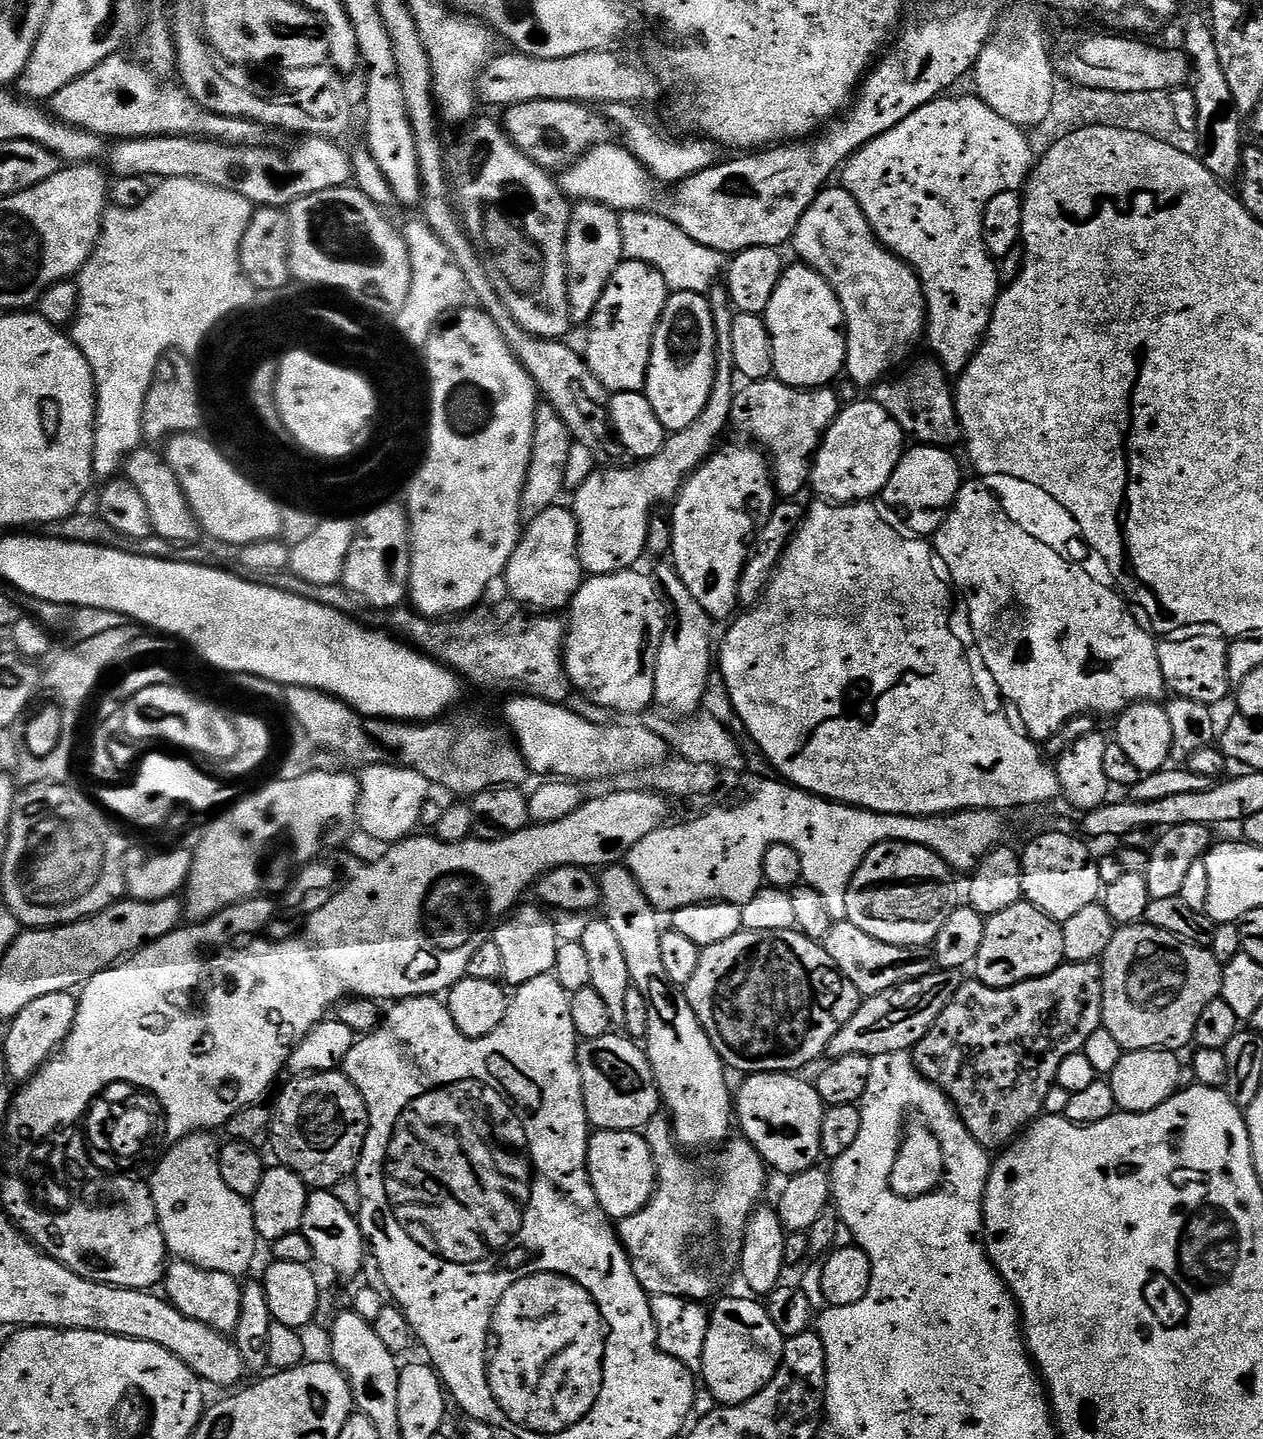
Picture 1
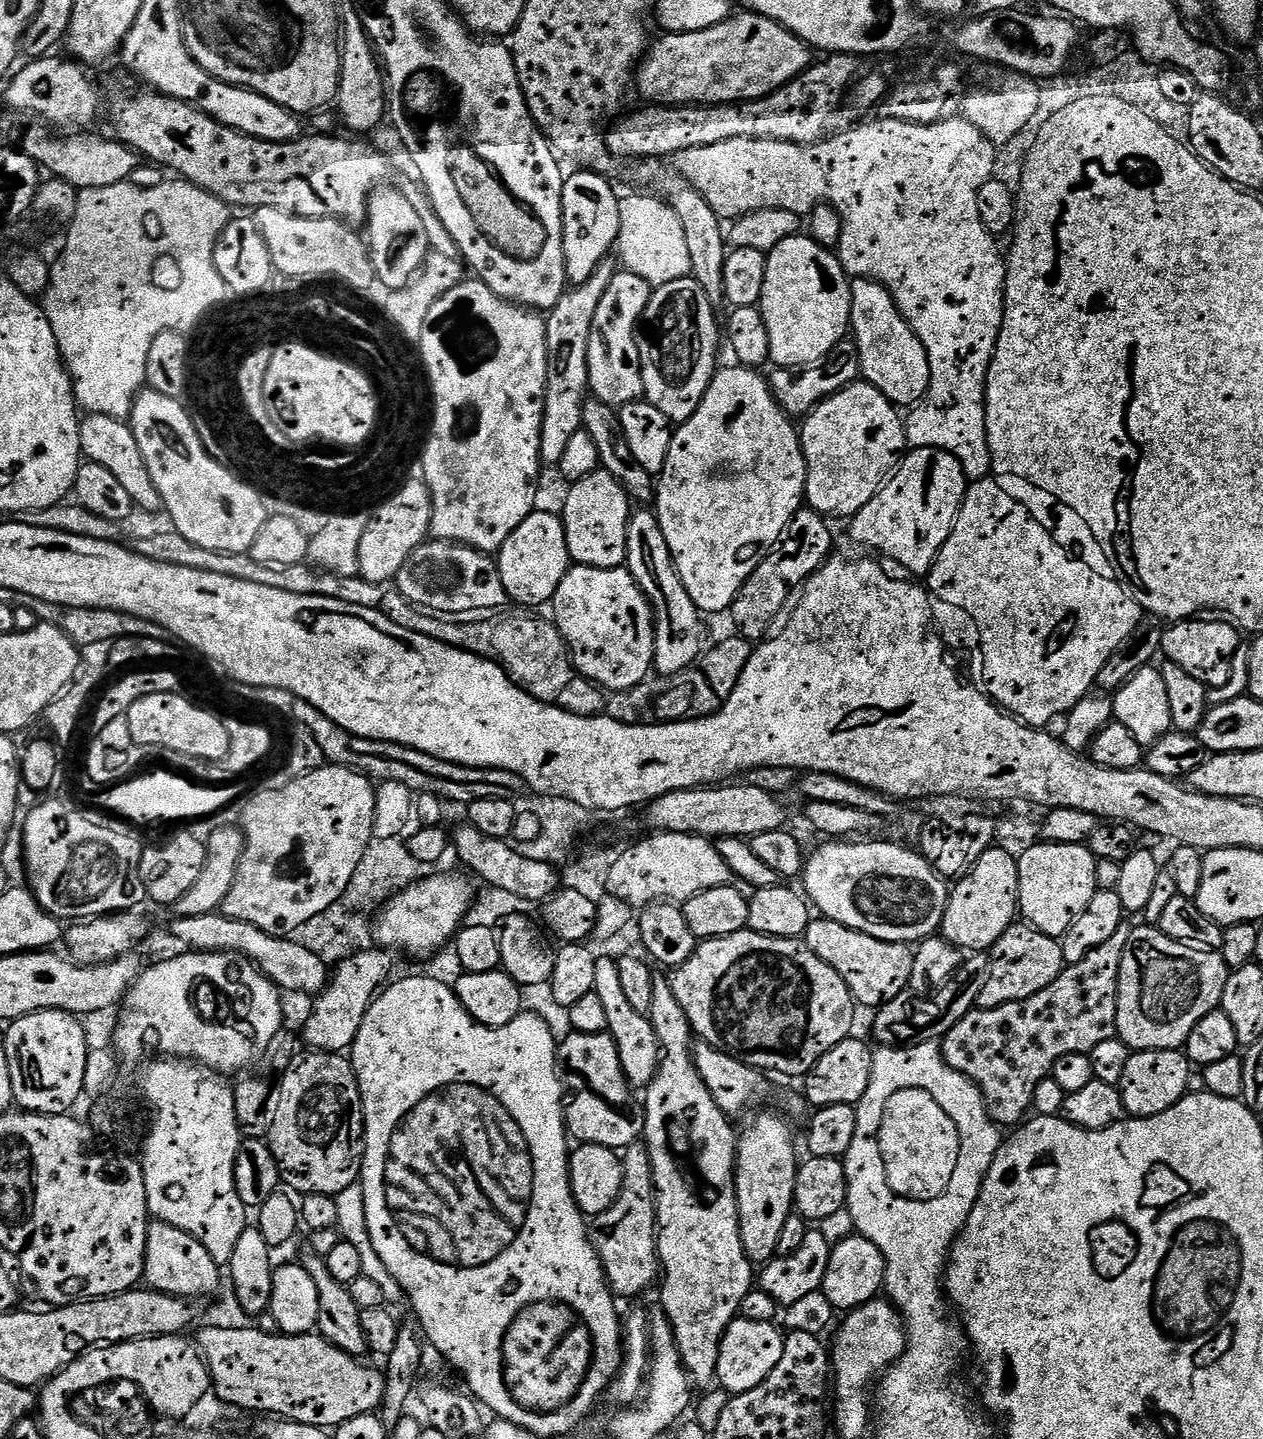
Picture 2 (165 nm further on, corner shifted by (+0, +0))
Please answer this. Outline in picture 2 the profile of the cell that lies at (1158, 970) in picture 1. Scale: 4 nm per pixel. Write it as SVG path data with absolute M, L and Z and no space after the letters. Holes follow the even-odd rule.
M1136 926L1132 928L1130 942L1124 948L1124 953L1122 954L1122 966L1118 974L1118 1022L1116 1023L1116 1031L1119 1039L1126 1041L1133 1052L1180 1050L1187 1045L1188 1039L1190 1038L1190 1030L1194 1030L1194 1026L1198 1026L1198 1022L1202 1022L1202 1018L1206 1018L1206 1014L1217 1011L1217 1009L1223 1005L1224 991L1226 990L1226 982L1228 981L1230 969L1219 951L1202 948L1195 944L1183 944L1174 938L1170 938L1156 926L1143 927L1144 928L1138 928L1138 926Z

